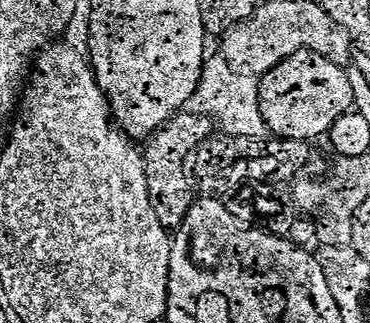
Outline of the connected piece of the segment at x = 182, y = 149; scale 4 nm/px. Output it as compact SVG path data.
M182 112L165 123L143 146L145 159L145 175L151 208L155 208L155 216L159 216L159 224L170 232L175 232L187 220L187 212L191 212L195 201L194 183L191 181L191 159L195 153L193 142L193 126L202 125L199 114Z

